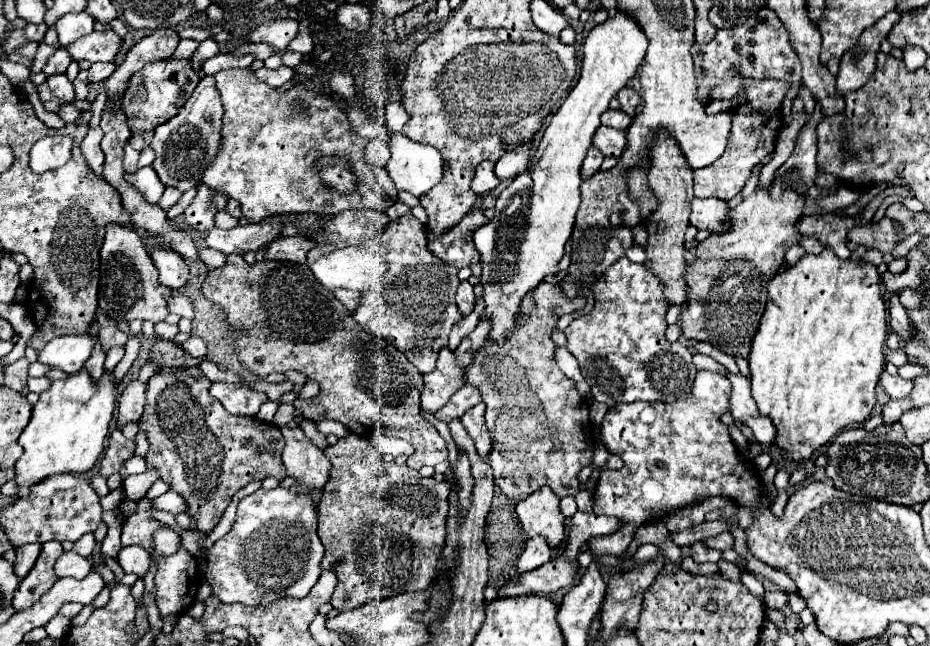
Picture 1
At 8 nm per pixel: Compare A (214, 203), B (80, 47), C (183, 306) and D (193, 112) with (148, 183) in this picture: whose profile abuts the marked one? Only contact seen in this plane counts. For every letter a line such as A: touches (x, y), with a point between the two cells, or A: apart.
A: apart
B: apart
C: apart
D: touches (159, 176)

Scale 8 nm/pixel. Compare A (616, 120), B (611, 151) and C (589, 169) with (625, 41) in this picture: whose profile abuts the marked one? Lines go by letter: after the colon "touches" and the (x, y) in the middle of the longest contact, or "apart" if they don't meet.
A: touches (600, 115)
B: touches (593, 135)
C: touches (581, 163)

